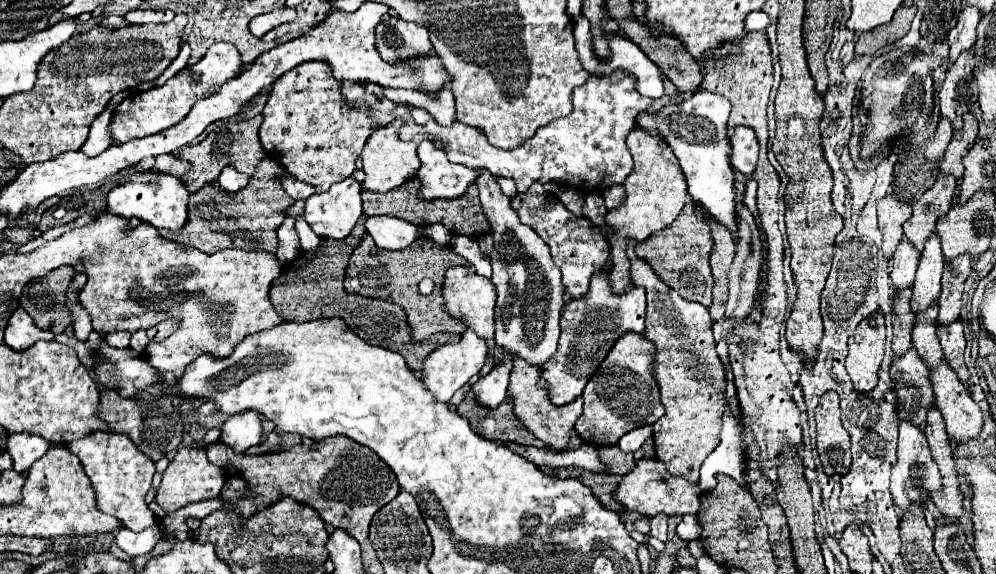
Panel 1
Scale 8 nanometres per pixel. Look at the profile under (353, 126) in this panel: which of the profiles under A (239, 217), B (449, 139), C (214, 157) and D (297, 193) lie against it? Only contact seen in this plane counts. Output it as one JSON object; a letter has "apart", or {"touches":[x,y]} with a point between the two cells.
{"A":{"touches":[277,162]},"B":"apart","C":{"touches":[258,135]},"D":{"touches":[302,181]}}

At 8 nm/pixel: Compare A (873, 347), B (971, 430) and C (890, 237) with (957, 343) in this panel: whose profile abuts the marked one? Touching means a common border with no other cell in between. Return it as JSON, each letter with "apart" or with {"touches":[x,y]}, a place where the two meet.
{"A":"apart","B":{"touches":[955,374]},"C":"apart"}

